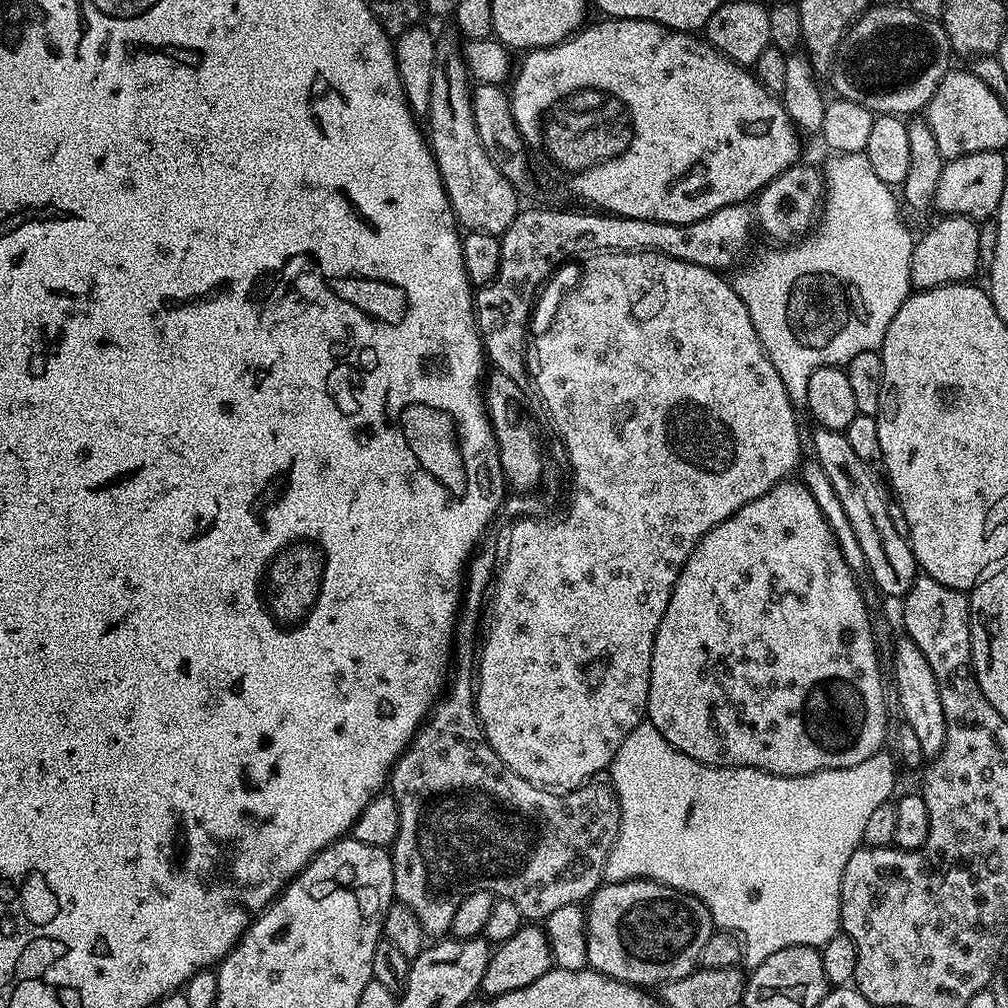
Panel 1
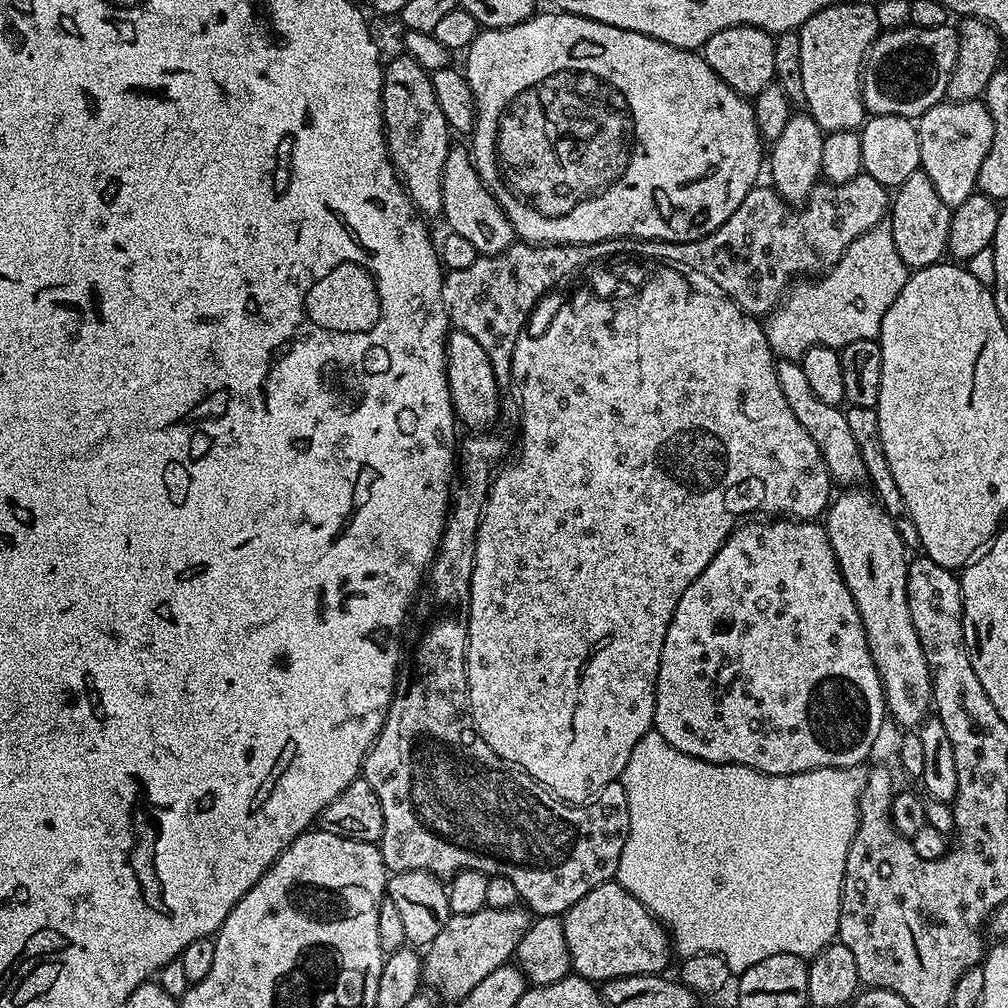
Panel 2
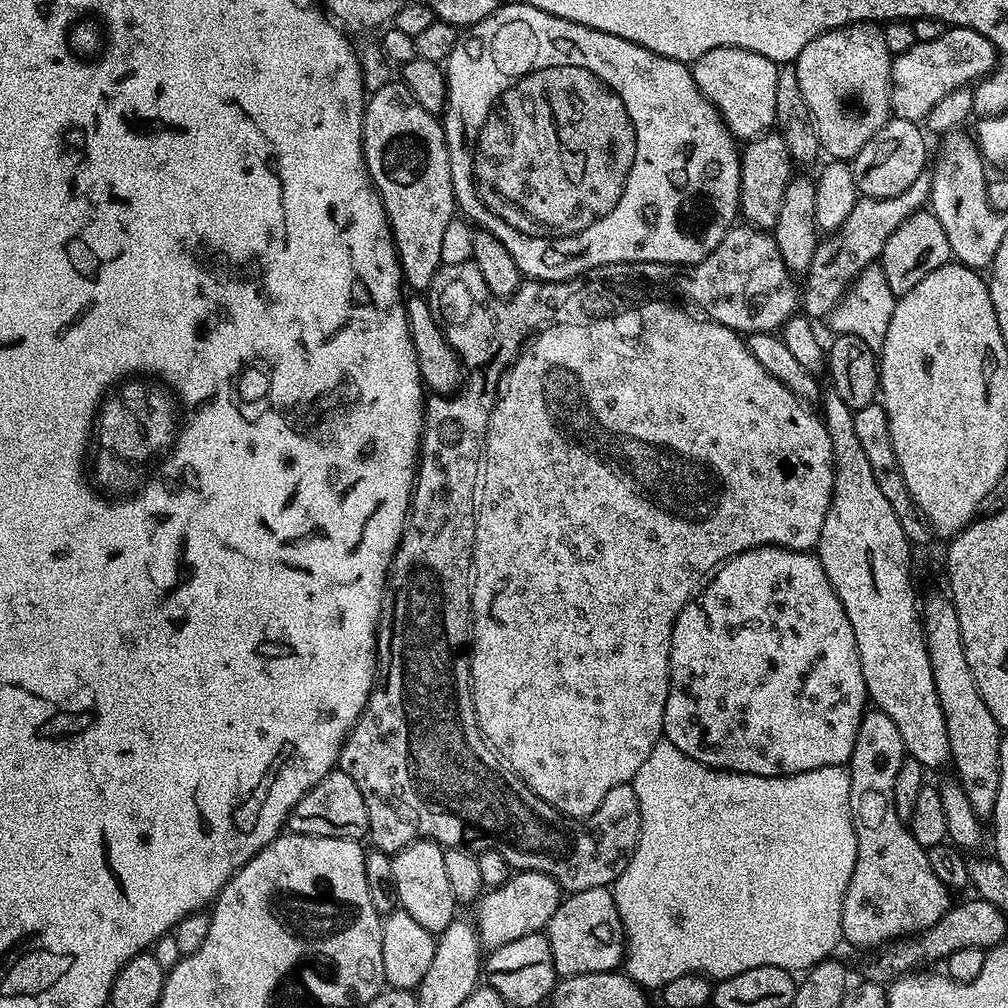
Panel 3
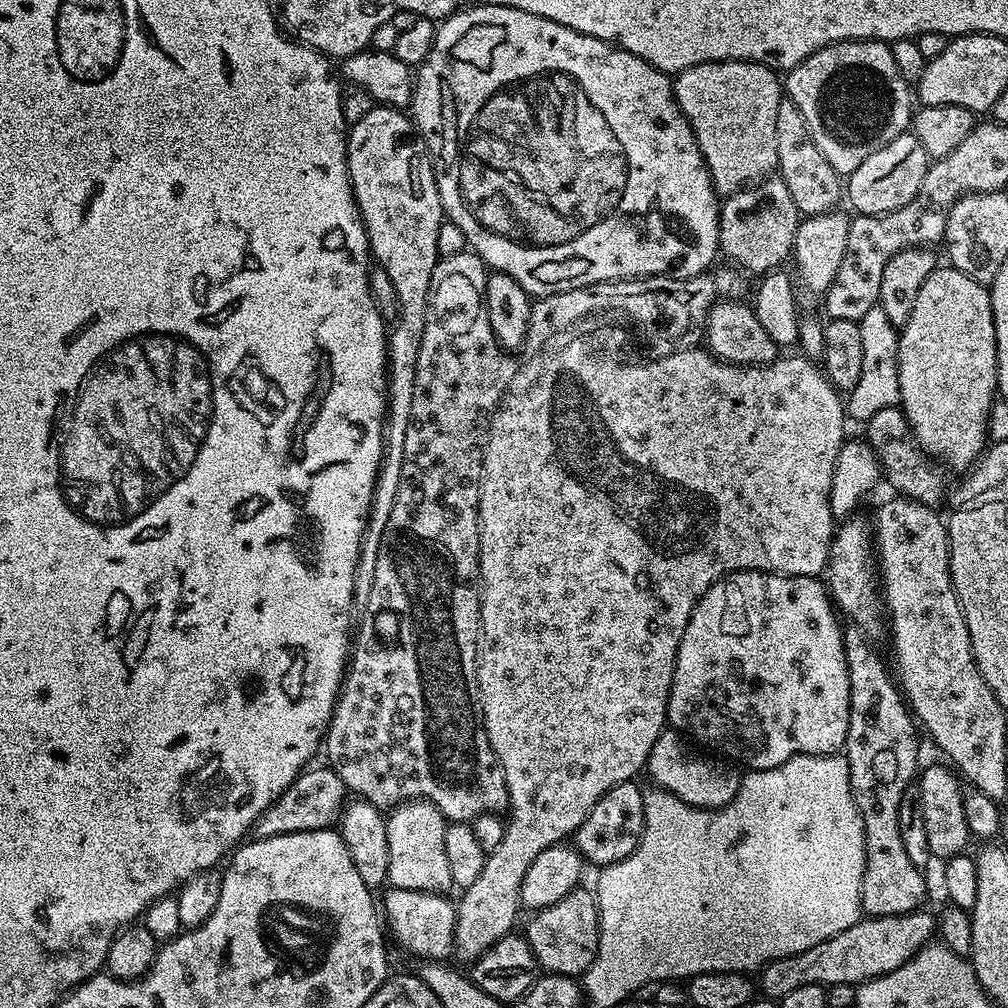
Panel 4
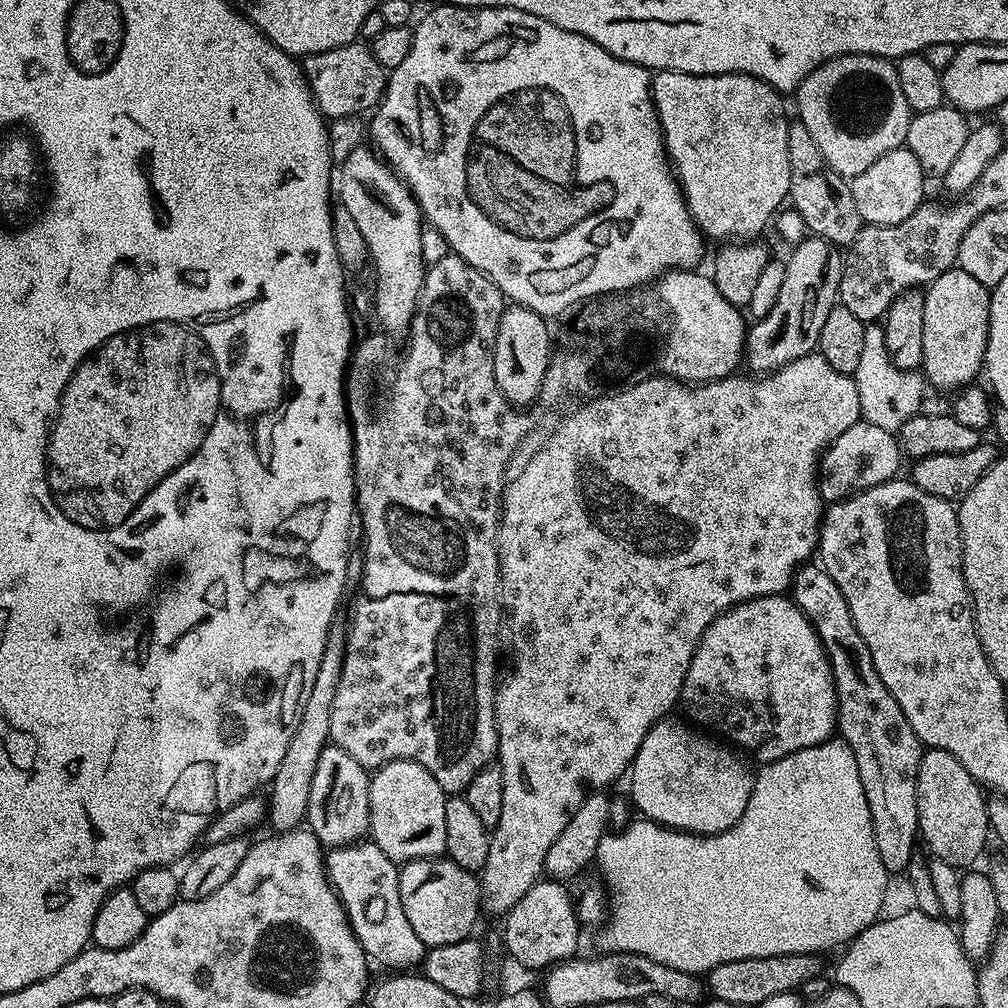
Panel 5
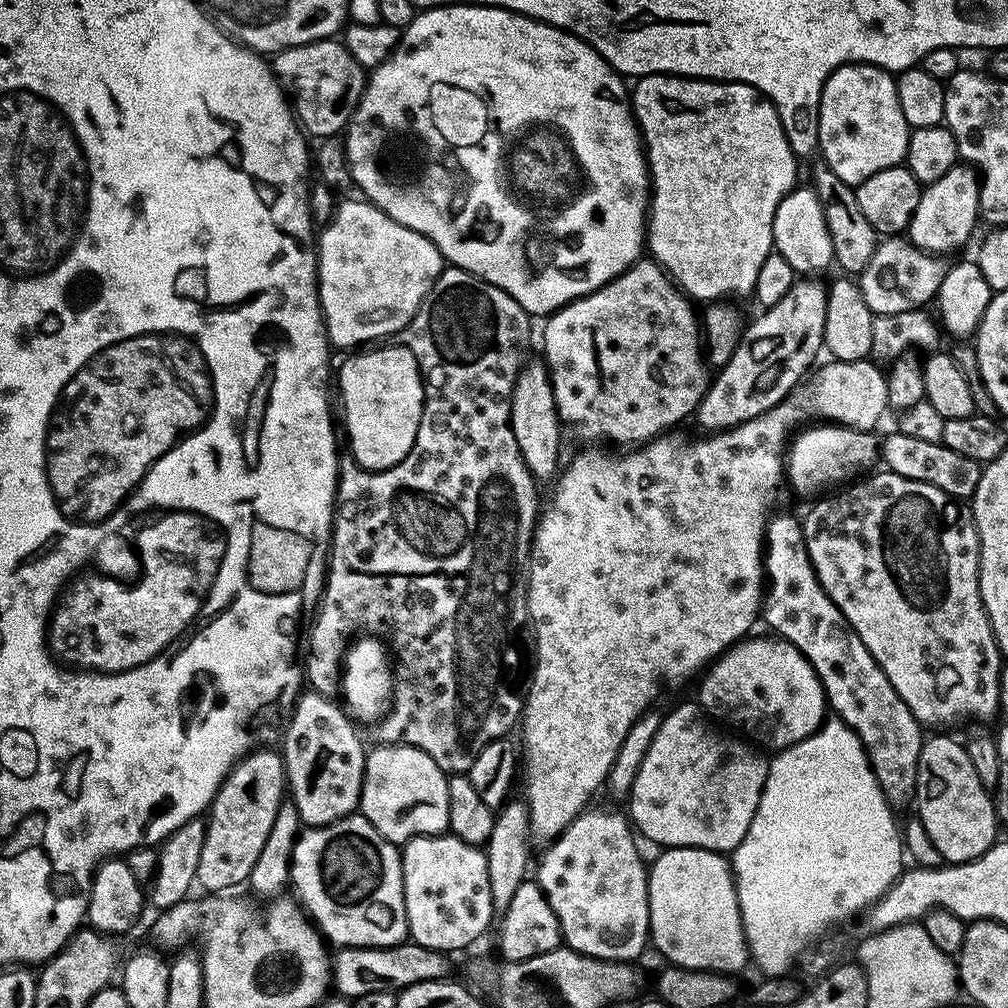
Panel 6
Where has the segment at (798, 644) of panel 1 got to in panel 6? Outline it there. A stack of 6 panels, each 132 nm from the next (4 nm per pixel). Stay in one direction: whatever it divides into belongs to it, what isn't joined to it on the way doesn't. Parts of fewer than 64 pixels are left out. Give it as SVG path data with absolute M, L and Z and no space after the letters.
M752 634L736 641L723 655L707 665L706 671L699 677L701 680L698 703L713 721L721 720L722 723L737 728L732 730L741 737L755 742L761 749L789 748L816 732L824 722L826 718L824 687L816 671L812 669L812 663L790 641L781 640L775 634L756 635Z

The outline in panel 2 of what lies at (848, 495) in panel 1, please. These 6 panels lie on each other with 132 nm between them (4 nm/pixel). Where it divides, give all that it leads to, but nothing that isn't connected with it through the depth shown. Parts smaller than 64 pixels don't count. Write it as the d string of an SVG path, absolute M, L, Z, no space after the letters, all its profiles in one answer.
M776 360L776 377L778 386L782 386L782 394L786 394L786 403L798 422L814 438L814 446L824 455L824 461L828 467L828 474L832 477L832 483L836 486L860 486L868 479L866 466L862 466L862 458L858 454L858 446L854 442L854 434L850 431L850 425L846 423L846 411L840 406L829 406L822 402L810 390L806 379L806 370L802 370L800 360Z

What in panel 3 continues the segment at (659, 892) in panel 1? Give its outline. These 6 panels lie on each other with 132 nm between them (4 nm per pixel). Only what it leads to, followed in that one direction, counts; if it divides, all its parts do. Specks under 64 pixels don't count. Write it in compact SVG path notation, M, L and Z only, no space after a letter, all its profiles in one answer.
M591 888L565 895L550 918L546 935L560 978L619 969L626 955L624 927L608 888Z

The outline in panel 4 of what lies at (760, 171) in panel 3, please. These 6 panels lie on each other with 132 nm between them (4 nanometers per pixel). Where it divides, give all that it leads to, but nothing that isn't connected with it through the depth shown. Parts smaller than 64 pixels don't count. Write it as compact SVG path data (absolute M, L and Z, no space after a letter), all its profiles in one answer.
M773 174L733 192L721 203L718 226L720 252L728 259L725 261L731 262L745 273L763 274L779 269L783 265L780 263L787 261L792 255L801 219L790 190L786 190L786 182L780 175Z

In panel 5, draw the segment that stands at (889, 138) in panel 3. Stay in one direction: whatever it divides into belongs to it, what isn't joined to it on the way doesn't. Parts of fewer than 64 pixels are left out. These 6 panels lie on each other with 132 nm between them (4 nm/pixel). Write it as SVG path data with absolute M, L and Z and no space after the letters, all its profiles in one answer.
M907 146L890 150L890 154L882 154L882 158L862 170L862 174L851 177L850 183L854 206L858 206L858 214L864 224L894 226L898 222L906 222L906 218L910 218L910 214L914 214L914 210L918 210L918 206L926 200L924 171Z

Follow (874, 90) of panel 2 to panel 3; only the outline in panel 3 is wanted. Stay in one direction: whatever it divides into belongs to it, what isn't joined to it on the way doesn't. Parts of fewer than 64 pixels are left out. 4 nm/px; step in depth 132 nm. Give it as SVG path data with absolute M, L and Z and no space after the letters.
M945 27L942 38L934 42L917 40L910 50L892 58L892 110L897 120L923 121L950 94L983 81L997 67L998 53L978 30Z

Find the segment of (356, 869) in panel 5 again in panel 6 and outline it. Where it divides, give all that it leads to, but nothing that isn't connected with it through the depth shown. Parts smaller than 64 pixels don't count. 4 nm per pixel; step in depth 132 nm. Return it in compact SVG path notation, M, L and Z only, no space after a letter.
M359 814L344 816L334 823L308 826L299 831L293 846L290 888L320 934L335 947L384 948L403 944L409 935L400 853L397 845L382 838L373 824Z

